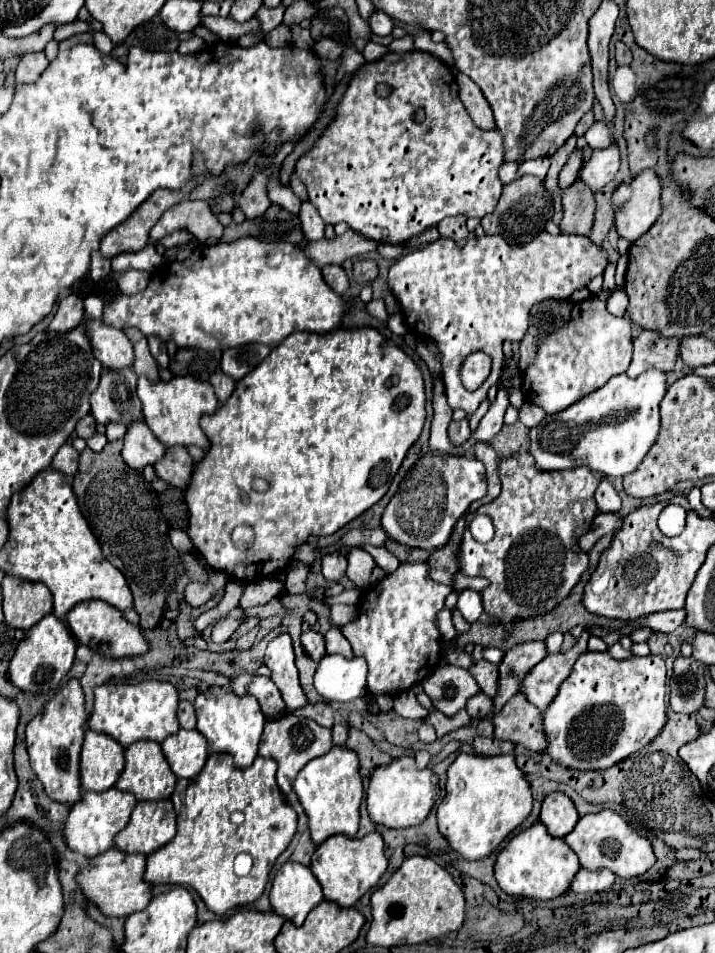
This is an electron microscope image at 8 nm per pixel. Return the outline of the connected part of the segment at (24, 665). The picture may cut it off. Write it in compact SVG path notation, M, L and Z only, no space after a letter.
M53 613L45 615L45 619L41 619L29 631L25 631L21 645L17 645L17 651L13 653L13 659L7 671L9 681L21 691L31 691L31 693L55 691L59 689L63 677L69 673L73 665L75 649L77 649L77 641L71 635L67 623L63 619L57 619Z

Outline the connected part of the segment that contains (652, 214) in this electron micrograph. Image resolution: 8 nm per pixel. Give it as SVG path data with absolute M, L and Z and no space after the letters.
M641 171L631 185L621 185L613 193L615 225L623 239L637 241L661 215L661 181L655 171Z

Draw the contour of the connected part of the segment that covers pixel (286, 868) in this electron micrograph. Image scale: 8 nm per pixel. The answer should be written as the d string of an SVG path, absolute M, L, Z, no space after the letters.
M289 861L277 871L269 899L277 915L301 925L309 911L323 901L323 891L309 867Z

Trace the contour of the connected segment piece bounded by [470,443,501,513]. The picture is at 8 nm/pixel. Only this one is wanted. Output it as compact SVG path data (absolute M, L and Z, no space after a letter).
M477 443L477 445L475 445L475 455L477 455L477 459L487 467L489 489L487 489L487 495L485 495L483 499L474 501L470 505L471 513L476 512L481 505L493 501L493 499L499 495L499 487L501 487L501 483L499 483L499 473L497 473L497 455L495 455L495 451L493 451L487 443Z

